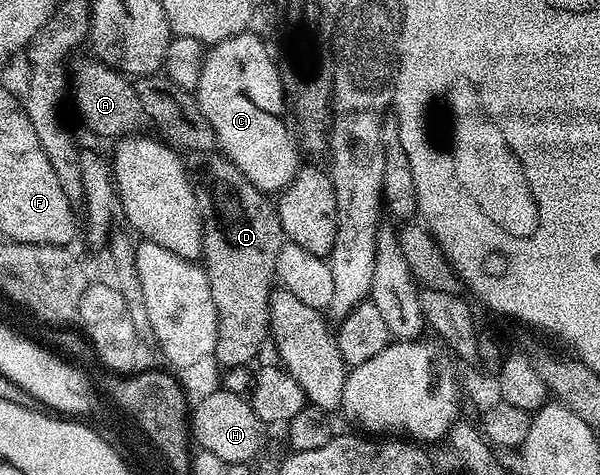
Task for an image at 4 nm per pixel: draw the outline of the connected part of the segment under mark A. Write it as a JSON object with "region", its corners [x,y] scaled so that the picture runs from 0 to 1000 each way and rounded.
{"region":[[[158,120],[133,122],[117,139],[117,198],[127,204],[127,232],[133,248],[160,282],[198,295],[218,284],[240,248],[240,229],[227,200],[227,183],[215,158],[175,139]]]}

